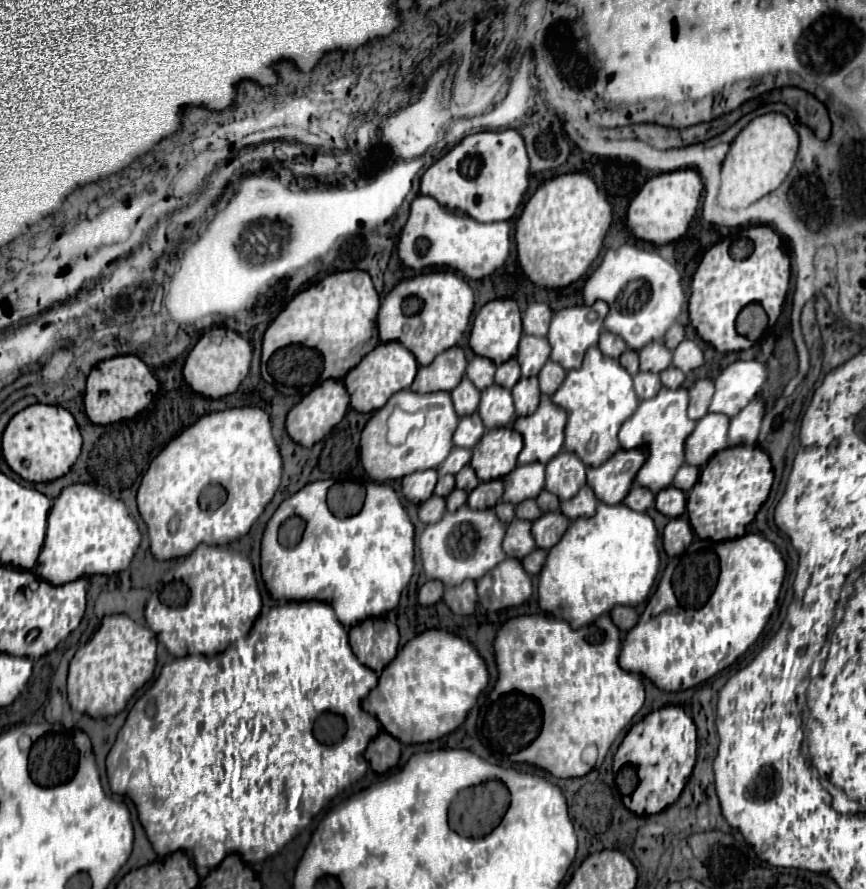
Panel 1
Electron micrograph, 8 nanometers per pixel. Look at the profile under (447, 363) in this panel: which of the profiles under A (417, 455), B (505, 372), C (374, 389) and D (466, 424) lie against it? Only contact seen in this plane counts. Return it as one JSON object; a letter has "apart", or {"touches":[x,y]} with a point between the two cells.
{"A":{"touches":[427,392]},"B":"apart","C":{"touches":[415,376]},"D":"apart"}

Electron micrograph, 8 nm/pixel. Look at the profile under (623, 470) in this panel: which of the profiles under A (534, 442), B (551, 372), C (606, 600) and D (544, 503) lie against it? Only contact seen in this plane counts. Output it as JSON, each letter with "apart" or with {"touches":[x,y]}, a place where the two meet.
{"A":"apart","B":"apart","C":{"touches":[610,504]},"D":"apart"}

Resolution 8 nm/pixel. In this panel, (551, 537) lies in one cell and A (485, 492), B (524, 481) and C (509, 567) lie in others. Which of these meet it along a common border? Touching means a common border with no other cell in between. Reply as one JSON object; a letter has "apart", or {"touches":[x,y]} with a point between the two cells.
{"A":"apart","B":"apart","C":"apart"}

